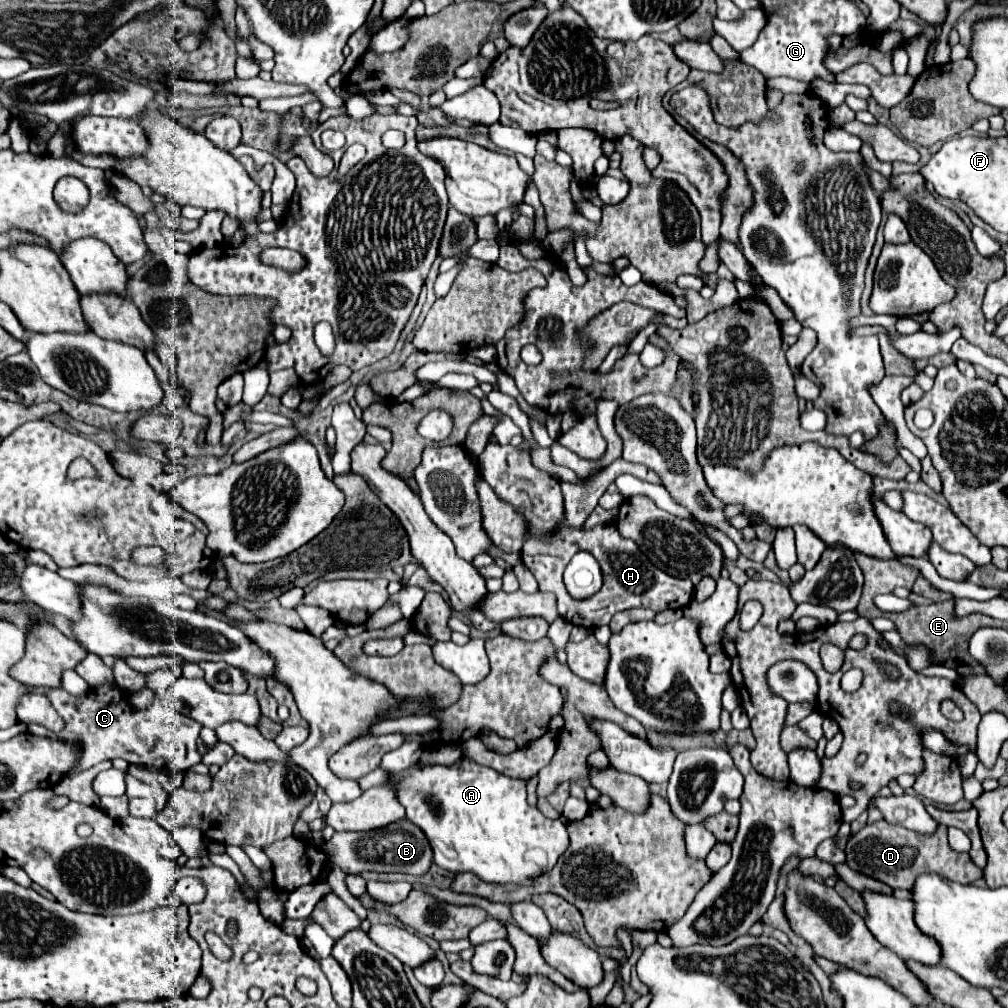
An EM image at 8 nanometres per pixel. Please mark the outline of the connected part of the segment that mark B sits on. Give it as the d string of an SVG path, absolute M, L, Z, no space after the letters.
M408 818L396 820L384 828L368 832L336 832L330 842L322 846L328 860L338 864L346 874L358 872L404 872L422 876L432 866L432 846L426 834Z

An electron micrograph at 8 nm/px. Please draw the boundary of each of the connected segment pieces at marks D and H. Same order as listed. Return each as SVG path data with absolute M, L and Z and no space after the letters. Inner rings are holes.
M886 820L874 822L850 836L846 844L846 864L852 870L880 880L892 888L906 890L914 890L914 880L922 874L940 874L960 884L968 884L982 878L982 870L974 866L968 854L958 854L950 850L946 840L946 826L940 826L934 836L918 836L918 832L886 824Z
M600 524L600 526L594 526L592 530L564 528L552 542L540 542L532 536L522 548L522 562L536 576L540 590L556 594L560 616L574 626L598 628L598 626L610 624L612 616L622 610L630 610L630 608L650 608L654 612L662 612L666 608L682 610L692 602L694 584L688 578L674 578L674 576L668 576L662 570L658 570L638 550L638 546L634 542L622 538L618 534L616 526L612 526L612 524ZM580 550L590 552L598 560L602 574L604 574L604 584L598 590L598 594L586 598L584 602L576 602L568 594L568 590L562 582L562 572L564 572L566 564Z

